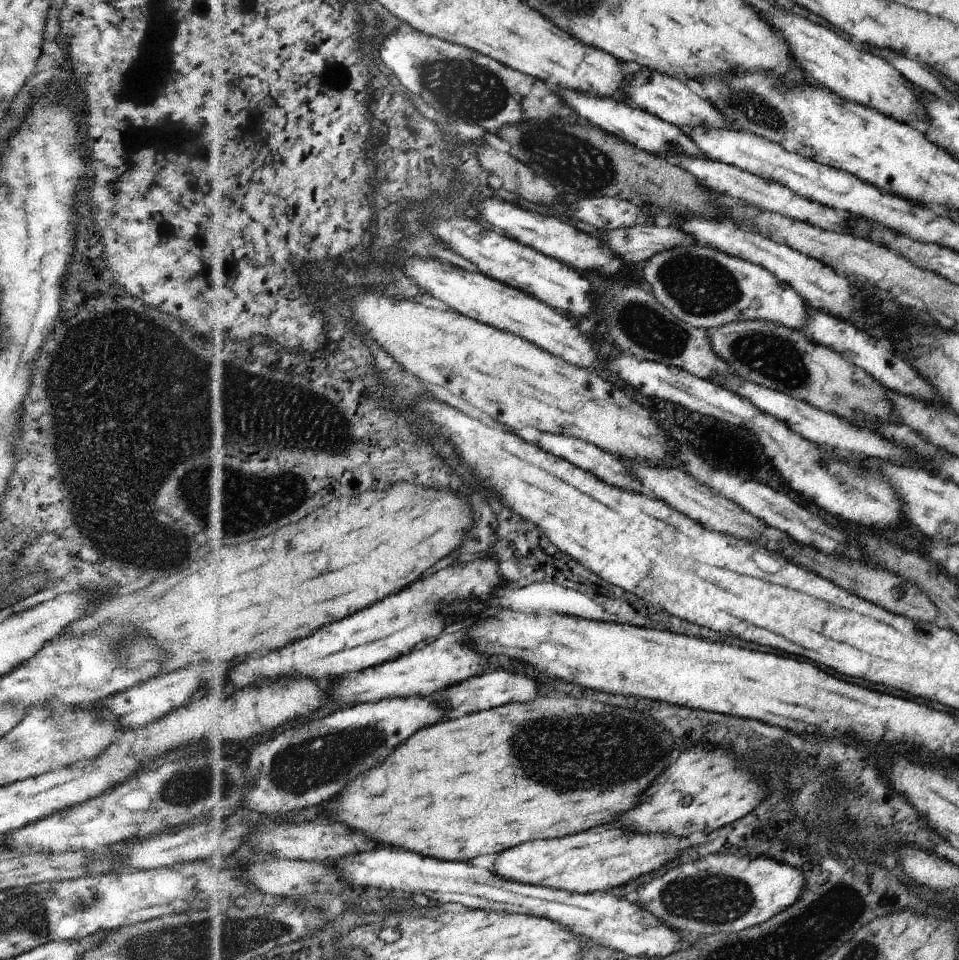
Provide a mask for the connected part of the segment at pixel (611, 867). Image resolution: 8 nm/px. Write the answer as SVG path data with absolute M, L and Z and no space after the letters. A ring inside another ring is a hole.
M600 826L573 836L526 842L500 852L491 872L510 882L564 889L572 893L607 892L642 874L658 870L678 854L678 838L674 836L624 834L620 828Z

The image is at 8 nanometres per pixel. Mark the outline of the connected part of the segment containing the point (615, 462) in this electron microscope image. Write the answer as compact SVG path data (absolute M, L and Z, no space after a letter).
M544 432L538 438L538 444L546 452L556 452L556 456L564 456L564 460L572 460L572 464L588 472L596 472L596 476L600 476L600 480L604 480L606 484L614 484L620 488L634 488L634 478L630 476L630 472L624 468L618 457L587 441Z

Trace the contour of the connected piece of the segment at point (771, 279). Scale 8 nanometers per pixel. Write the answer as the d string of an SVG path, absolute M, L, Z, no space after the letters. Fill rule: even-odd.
M698 243L680 245L674 249L664 250L644 262L639 270L641 280L648 282L651 294L664 305L673 316L687 324L708 330L711 327L722 327L732 322L754 319L767 320L788 328L804 328L807 314L802 298L792 290L792 286L780 282L769 269L752 261L728 255L722 251Z

